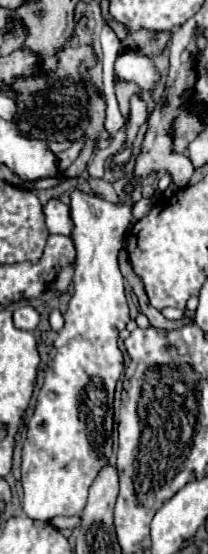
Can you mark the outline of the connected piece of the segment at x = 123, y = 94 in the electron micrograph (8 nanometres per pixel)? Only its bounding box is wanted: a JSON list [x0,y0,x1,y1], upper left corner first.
[115,83,137,119]

